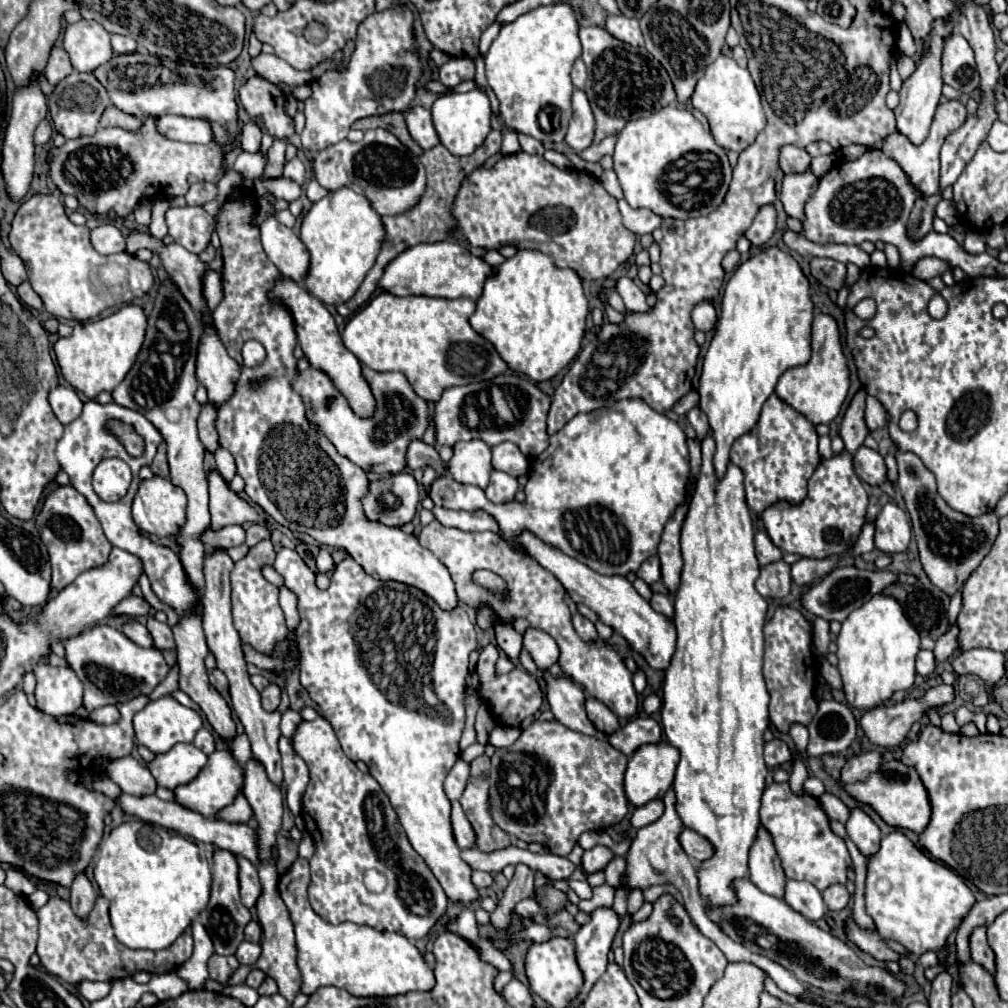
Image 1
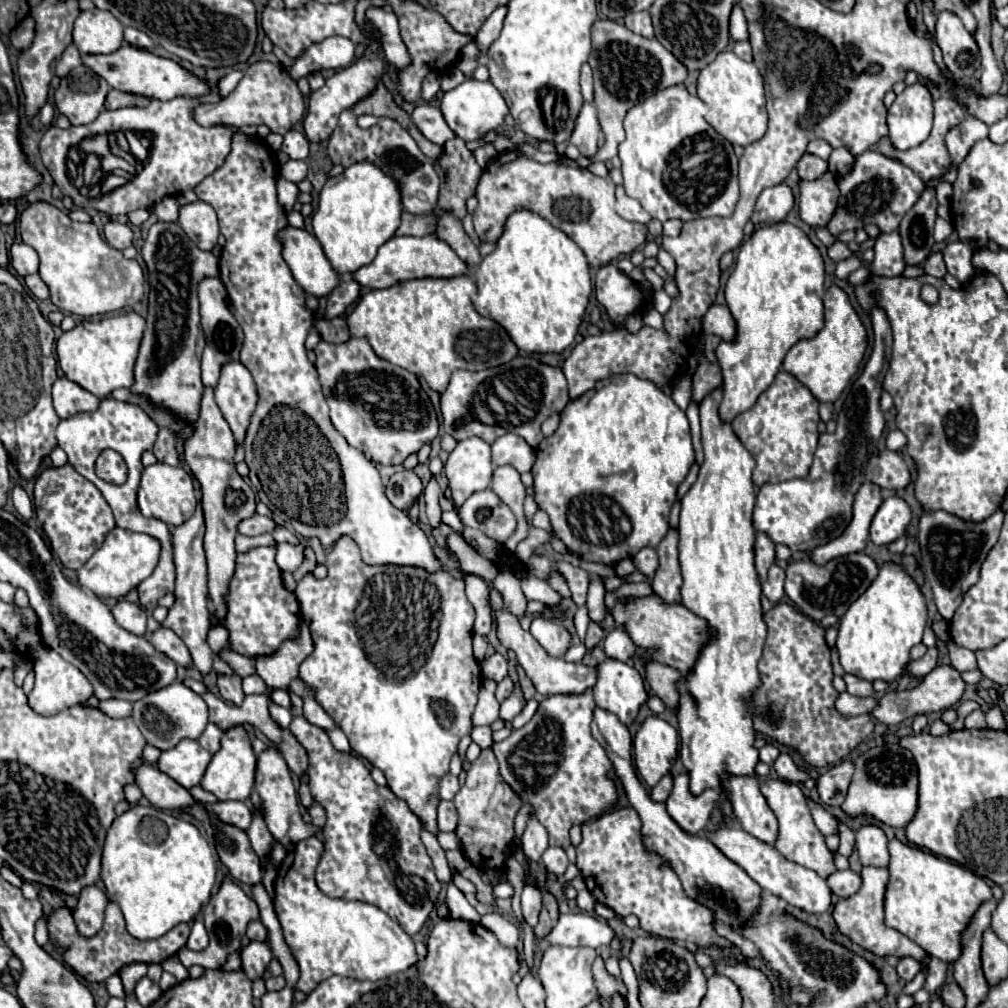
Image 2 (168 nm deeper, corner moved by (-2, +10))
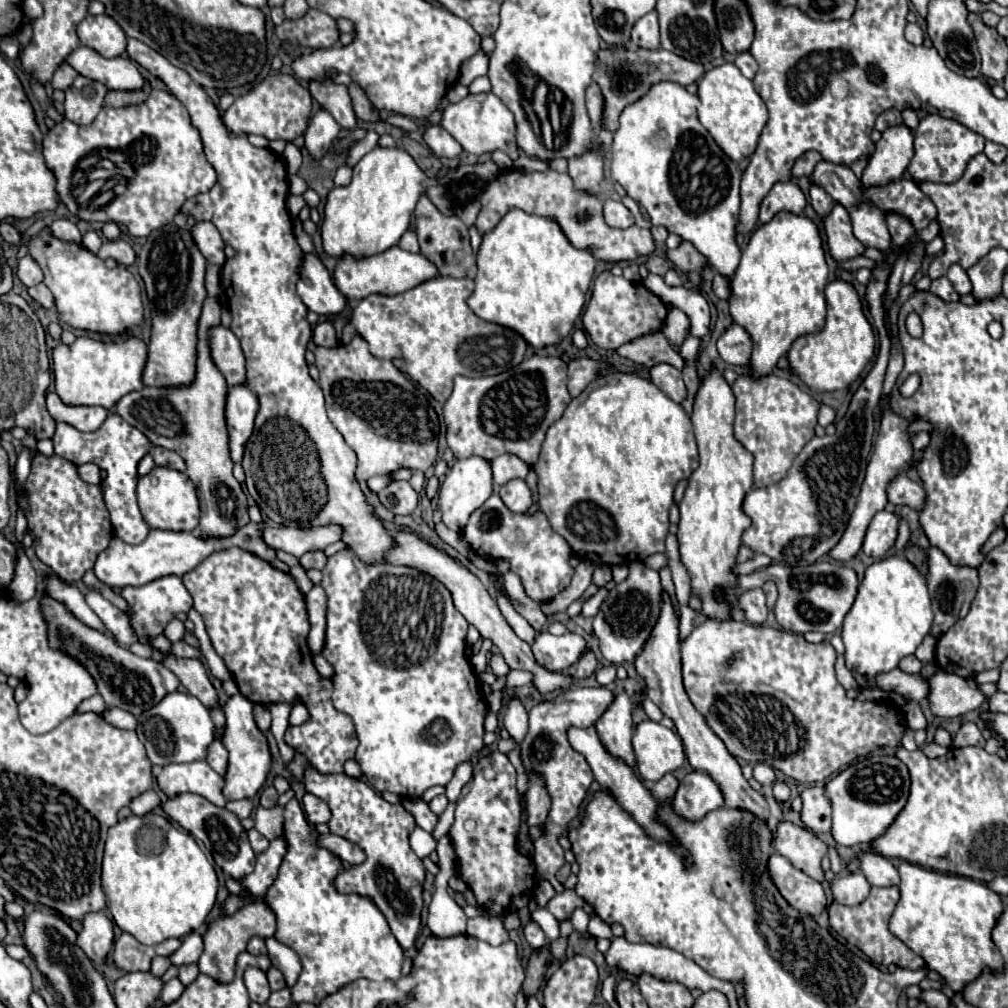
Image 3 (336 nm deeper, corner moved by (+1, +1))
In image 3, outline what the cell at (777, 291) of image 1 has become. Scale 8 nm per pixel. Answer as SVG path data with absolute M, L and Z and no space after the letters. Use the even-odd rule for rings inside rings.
M779 211L769 223L761 225L749 239L739 269L733 277L733 293L729 299L731 317L753 339L751 369L755 377L775 369L791 343L805 333L821 331L825 319L825 285L827 261L823 239L817 225L803 215Z

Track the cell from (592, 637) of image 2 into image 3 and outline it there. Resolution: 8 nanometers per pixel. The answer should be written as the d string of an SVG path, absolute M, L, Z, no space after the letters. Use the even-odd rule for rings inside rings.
M587 651L577 663L577 677L587 679L587 677L595 675L595 669L597 669L597 659L595 659L595 655L591 651Z

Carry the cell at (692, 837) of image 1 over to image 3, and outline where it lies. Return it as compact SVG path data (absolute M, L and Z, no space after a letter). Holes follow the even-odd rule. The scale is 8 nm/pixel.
M771 855L769 871L779 893L791 903L791 907L811 917L817 917L825 909L827 899L821 883L793 867L783 855Z

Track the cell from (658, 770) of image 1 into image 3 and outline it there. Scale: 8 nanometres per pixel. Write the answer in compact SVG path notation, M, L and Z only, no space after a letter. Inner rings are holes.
M649 719L637 725L633 733L633 751L641 779L653 783L665 773L673 773L685 761L681 737Z

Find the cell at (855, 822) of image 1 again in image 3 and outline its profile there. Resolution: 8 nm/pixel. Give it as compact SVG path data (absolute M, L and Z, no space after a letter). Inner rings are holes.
M871 851L861 855L861 873L875 887L893 887L893 885L899 885L901 881L895 865L889 859Z

